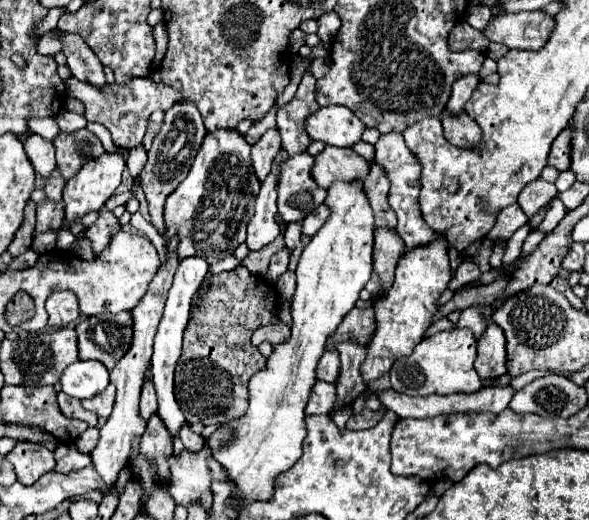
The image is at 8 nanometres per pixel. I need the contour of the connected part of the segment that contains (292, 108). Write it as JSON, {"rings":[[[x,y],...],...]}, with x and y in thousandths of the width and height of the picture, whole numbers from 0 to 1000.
{"rings":[[[526,127],[520,131],[520,142],[513,146],[513,158],[506,165],[506,177],[496,196],[472,208],[472,250],[479,262],[479,285],[489,288],[492,300],[520,292],[520,285],[530,277],[526,262],[520,262],[520,223],[533,219],[543,204],[537,196],[537,150],[526,138]]]}

